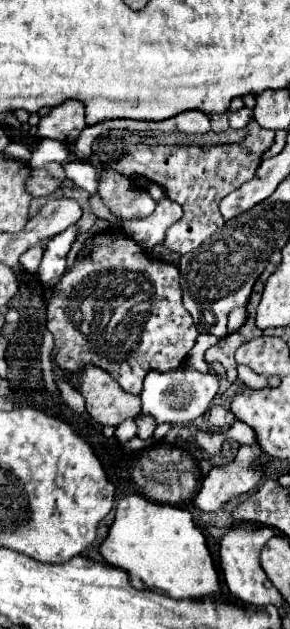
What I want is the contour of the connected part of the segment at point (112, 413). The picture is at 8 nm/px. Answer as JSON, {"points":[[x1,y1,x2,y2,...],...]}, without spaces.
{"points":[[86,365,84,371,78,371,76,375,82,377,80,393,84,395,86,409,96,423,118,427,124,419,136,419,136,415,140,415,140,399,120,391,112,377,100,367]]}

